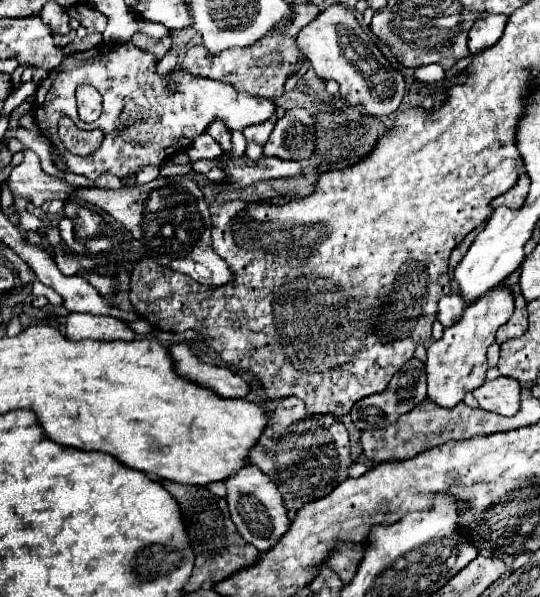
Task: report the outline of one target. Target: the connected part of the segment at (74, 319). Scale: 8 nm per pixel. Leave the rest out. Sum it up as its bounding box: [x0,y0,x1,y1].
[67,314,137,340]

